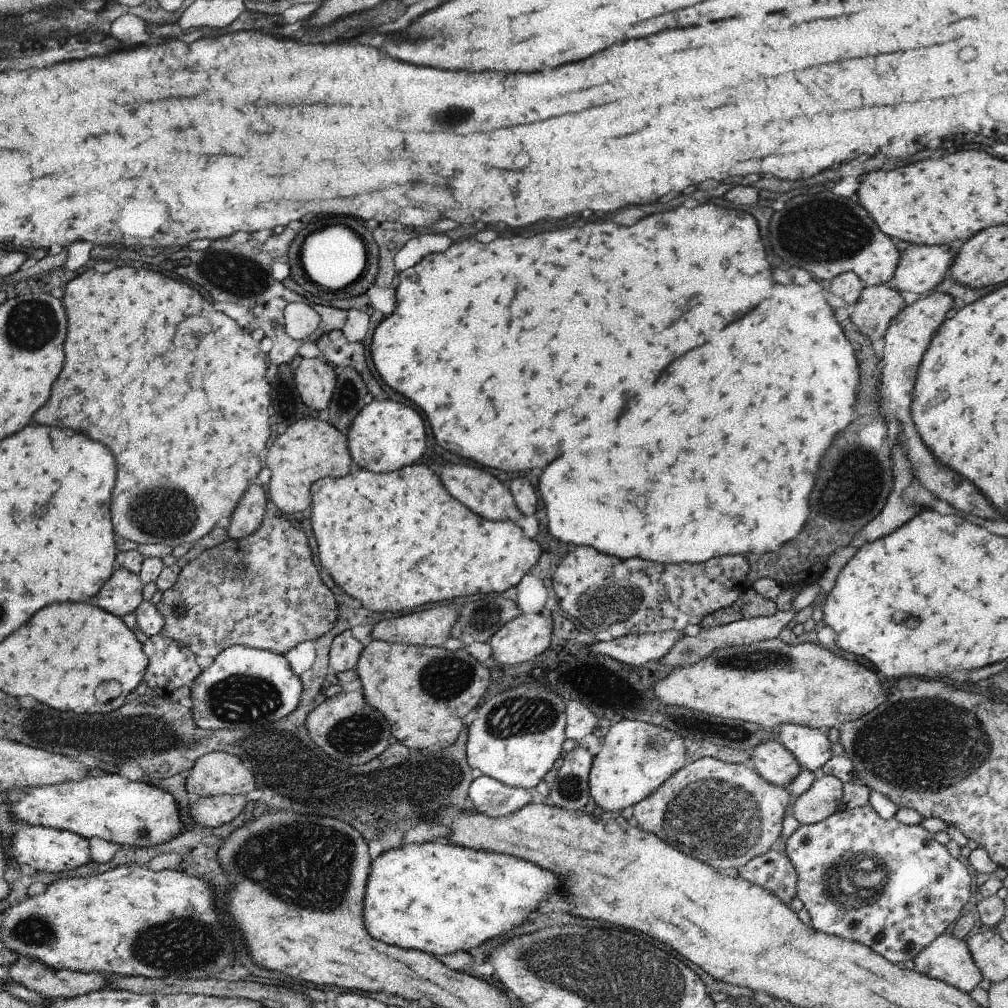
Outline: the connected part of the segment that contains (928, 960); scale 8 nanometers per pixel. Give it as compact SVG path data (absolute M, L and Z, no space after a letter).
M941 934L931 944L927 944L927 948L923 948L913 958L913 968L967 994L983 978L973 964L965 938L957 940L953 934Z

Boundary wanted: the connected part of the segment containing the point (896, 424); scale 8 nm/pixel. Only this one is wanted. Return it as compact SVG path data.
M927 292L925 296L919 296L919 300L915 300L913 304L905 304L905 308L891 320L891 324L885 330L885 348L883 348L883 356L881 356L881 416L885 418L885 422L891 424L891 428L895 428L897 440L901 442L901 446L907 452L907 460L911 462L913 468L913 476L915 480L919 480L919 484L929 490L933 496L945 500L947 504L951 504L957 512L961 512L963 516L979 516L983 520L997 520L999 514L995 512L995 508L991 508L991 504L985 498L983 504L983 494L977 492L977 488L963 480L961 476L957 476L955 472L951 472L949 468L941 466L929 452L927 446L923 444L923 440L919 438L913 420L911 420L911 412L909 412L909 404L911 404L911 388L915 382L915 370L921 364L921 358L925 354L925 348L929 346L931 338L935 336L937 328L945 322L945 312L951 310L955 306L953 298L949 294L941 294L941 292Z

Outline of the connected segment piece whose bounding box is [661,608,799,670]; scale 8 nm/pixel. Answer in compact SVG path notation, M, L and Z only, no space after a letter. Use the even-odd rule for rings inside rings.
M791 608L789 612L775 612L773 616L769 618L747 618L747 620L739 620L739 622L733 622L733 624L727 624L727 626L717 626L717 628L709 628L709 630L701 630L697 636L683 636L663 658L661 662L669 664L669 666L675 666L677 668L685 668L685 666L691 666L695 662L701 662L701 658L709 656L711 652L715 650L721 650L721 648L731 648L731 646L749 646L753 642L763 642L763 640L775 640L781 632L781 628L785 624L791 624L791 620L799 614L799 610Z

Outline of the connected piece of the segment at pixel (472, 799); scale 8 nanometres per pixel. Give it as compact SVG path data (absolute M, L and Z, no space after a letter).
M475 774L467 796L469 806L479 814L487 814L489 818L507 816L529 804L529 794L525 790L505 786L503 782L481 774Z

